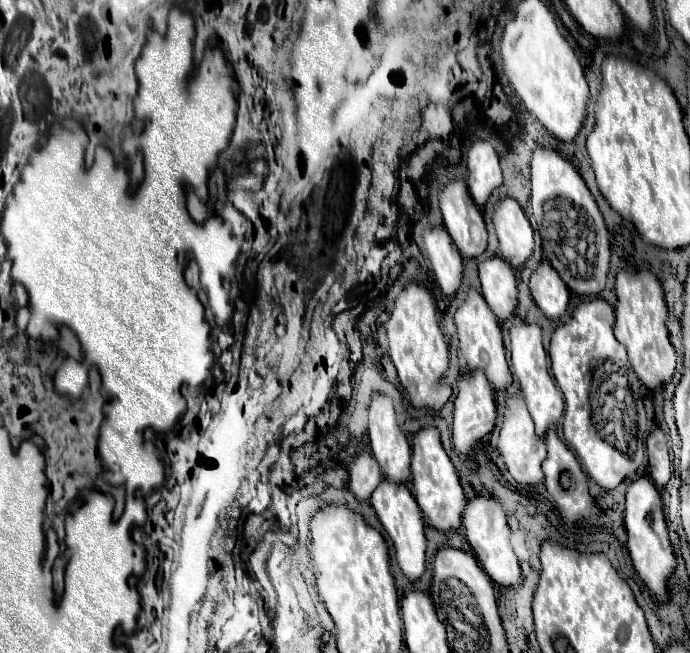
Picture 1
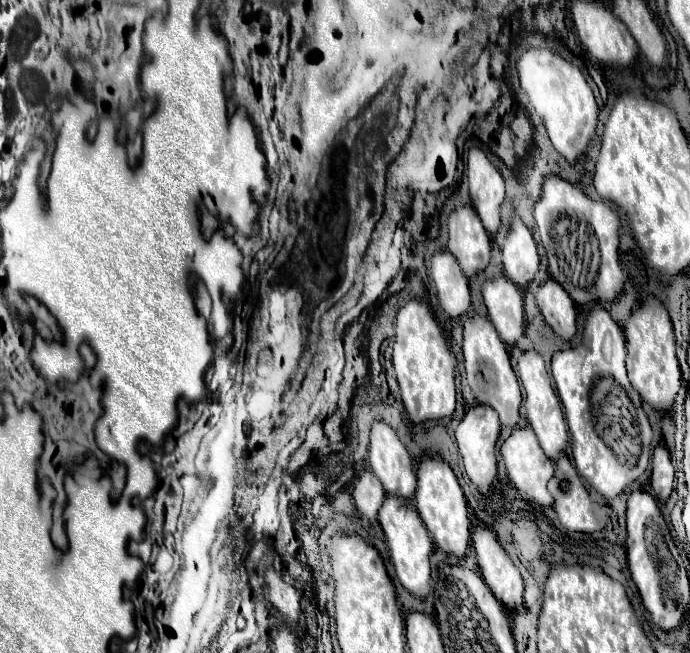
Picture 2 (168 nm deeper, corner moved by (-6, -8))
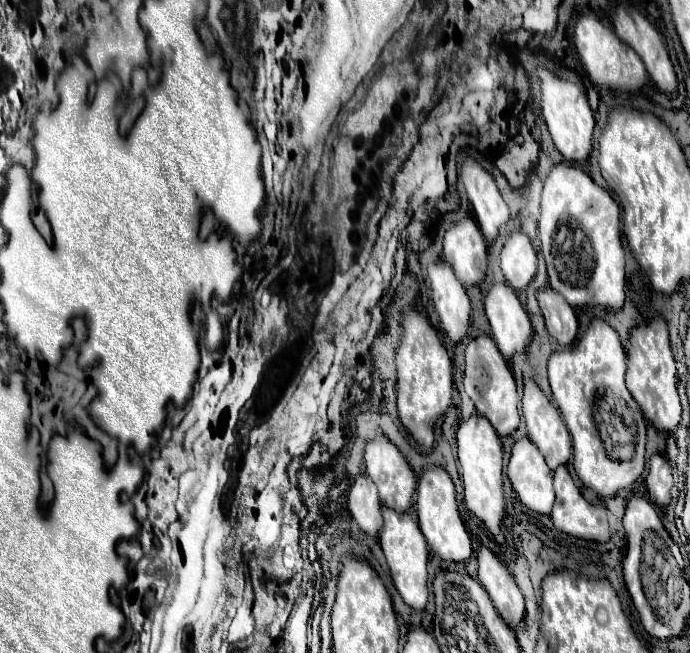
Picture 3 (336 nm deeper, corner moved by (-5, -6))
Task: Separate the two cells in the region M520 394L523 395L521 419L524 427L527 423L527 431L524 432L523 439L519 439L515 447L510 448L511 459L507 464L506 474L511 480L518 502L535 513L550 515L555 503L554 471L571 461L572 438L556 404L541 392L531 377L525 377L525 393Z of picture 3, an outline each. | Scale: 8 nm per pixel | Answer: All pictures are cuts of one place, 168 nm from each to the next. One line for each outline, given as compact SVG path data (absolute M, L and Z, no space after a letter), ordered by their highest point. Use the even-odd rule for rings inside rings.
M525 377L525 393L520 394L523 395L523 407L521 407L523 415L521 415L521 419L524 427L527 423L527 431L524 432L524 435L528 436L528 439L537 446L543 458L545 458L547 467L552 472L561 465L567 465L572 458L572 438L556 404L541 392L541 389L538 385L535 385L535 381L531 377Z
M528 436L522 438L510 448L507 477L518 502L535 513L550 515L555 503L554 472L547 467L542 453Z

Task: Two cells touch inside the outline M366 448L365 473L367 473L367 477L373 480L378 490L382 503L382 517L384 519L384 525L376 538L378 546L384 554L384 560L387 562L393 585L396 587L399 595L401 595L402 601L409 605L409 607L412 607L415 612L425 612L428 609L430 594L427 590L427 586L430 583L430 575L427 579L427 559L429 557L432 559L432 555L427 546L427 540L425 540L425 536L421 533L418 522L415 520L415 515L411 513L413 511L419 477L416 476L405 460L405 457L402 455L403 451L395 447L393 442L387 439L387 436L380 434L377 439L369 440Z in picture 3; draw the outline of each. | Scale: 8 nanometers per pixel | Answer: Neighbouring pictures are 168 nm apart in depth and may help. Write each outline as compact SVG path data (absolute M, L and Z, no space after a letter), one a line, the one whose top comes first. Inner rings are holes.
M383 434L377 439L369 440L366 448L365 473L375 483L382 506L394 509L397 513L413 511L419 477L405 460L403 451L395 447Z
M382 506L384 525L377 536L378 546L384 554L393 585L396 587L402 601L412 607L415 612L425 612L428 609L430 592L427 586L430 583L430 575L427 579L427 559L432 559L427 540L421 533L415 515L411 512L397 513L394 509Z

